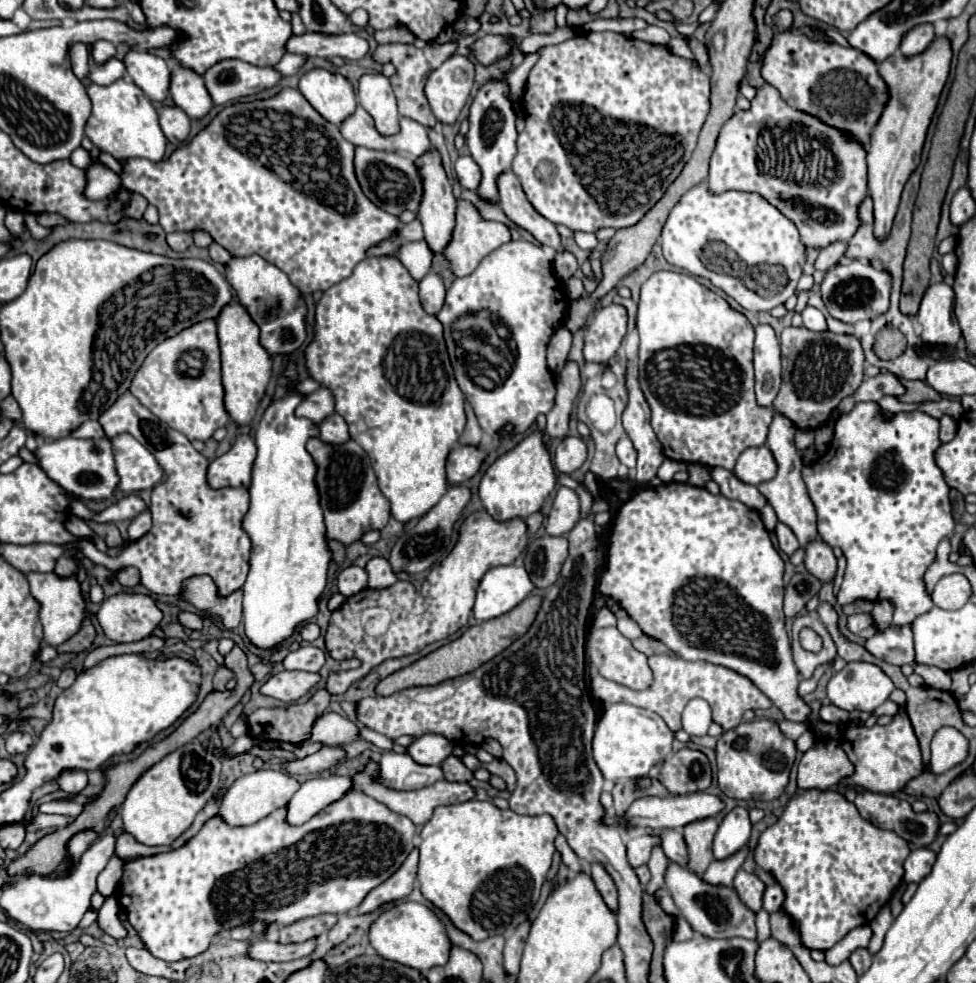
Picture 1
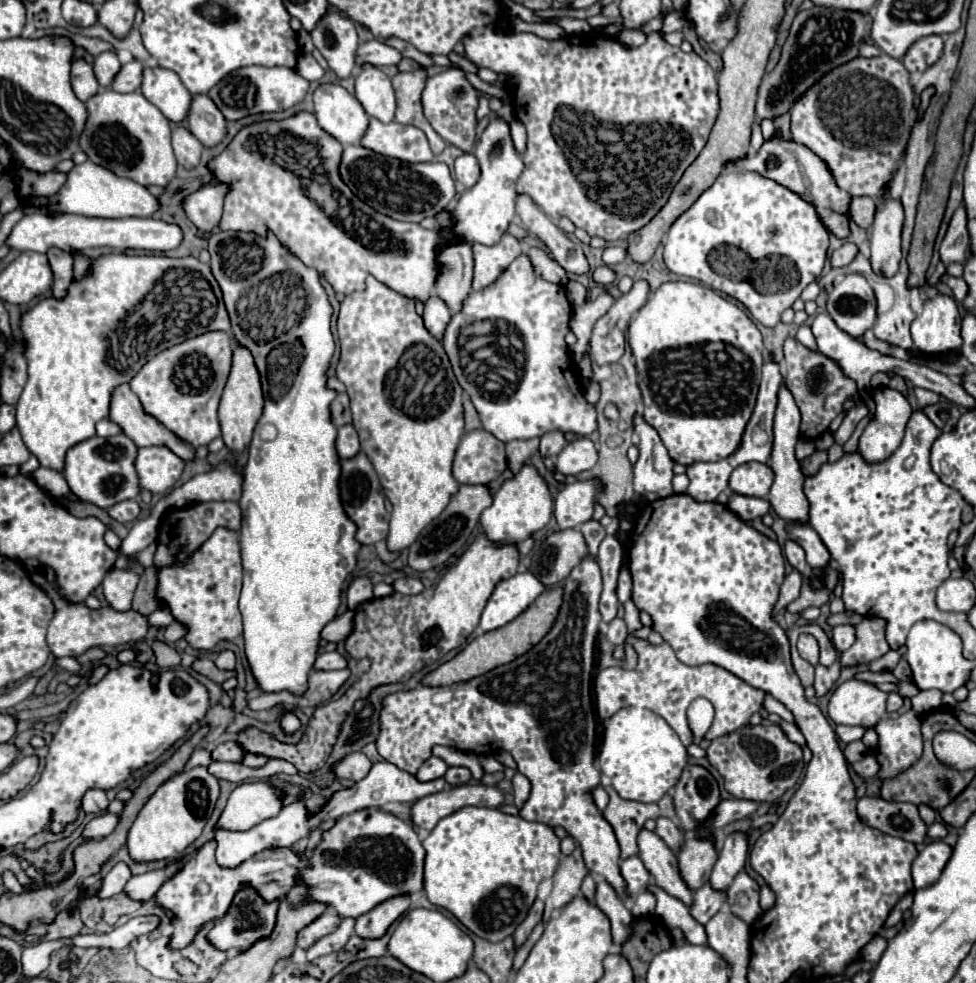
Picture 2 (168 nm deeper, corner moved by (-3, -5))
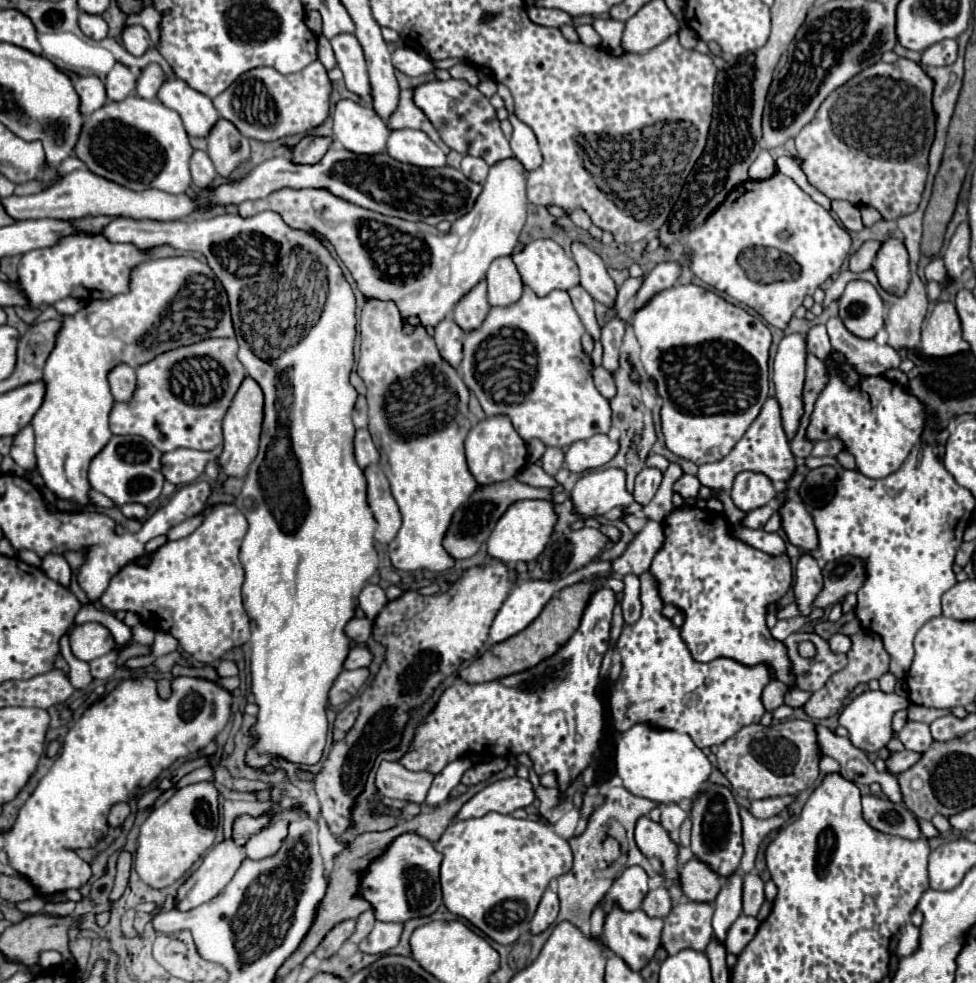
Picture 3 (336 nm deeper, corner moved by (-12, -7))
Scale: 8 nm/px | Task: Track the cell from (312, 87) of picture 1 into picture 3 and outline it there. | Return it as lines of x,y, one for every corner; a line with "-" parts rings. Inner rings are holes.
341,100
333,114
335,138
355,154
383,154
387,150
389,128
371,106

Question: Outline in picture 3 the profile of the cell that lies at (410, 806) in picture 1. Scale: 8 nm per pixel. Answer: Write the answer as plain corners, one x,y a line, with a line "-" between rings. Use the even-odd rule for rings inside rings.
519,776
505,778
499,782
493,782
485,786
481,792
477,792
457,814
457,820
465,818
479,818
489,812
499,814
511,814
517,808
527,808
535,800
535,792
529,780
523,780

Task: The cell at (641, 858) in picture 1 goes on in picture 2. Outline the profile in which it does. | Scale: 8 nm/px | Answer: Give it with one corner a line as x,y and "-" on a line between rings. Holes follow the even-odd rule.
628,856
626,860
622,860
620,872
622,872
624,880
626,880
626,892
632,898
640,890
644,890
650,884
650,880
652,880
652,876
650,876
648,868
644,866
644,862
640,860
640,856

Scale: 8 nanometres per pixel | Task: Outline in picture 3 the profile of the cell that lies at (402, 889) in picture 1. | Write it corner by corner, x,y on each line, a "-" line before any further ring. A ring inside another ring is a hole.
377,922
371,934
363,942
359,942
359,950
365,954
385,954
387,950
397,946
401,932
403,932
403,924

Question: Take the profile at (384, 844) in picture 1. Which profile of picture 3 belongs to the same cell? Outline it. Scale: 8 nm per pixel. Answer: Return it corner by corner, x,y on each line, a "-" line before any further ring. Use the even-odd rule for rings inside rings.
403,834
399,836
379,858
379,862
371,862
371,870
367,870
367,878
363,878
363,894
375,908
375,918
381,922
407,922
411,918
431,916
443,902
441,898
441,884
439,884
439,866
443,856
433,848
427,838
419,838
419,834

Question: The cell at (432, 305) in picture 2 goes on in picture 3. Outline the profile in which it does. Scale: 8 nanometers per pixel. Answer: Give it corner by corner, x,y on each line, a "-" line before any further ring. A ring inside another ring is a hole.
445,318
443,322
439,322
439,326
435,326
435,344
441,356
453,368
457,368
463,358
463,352
461,352
463,350
463,330
451,318

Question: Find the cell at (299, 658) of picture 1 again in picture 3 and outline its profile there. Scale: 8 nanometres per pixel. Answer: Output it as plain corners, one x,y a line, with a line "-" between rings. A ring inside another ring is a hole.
355,646
355,648
351,648
351,652
345,660
345,668
349,668
349,670
363,668
363,666
369,666
371,660
373,660
373,654
365,646

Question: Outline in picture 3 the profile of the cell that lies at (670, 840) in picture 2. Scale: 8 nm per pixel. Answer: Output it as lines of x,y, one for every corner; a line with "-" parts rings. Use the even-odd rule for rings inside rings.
677,804
661,806
661,820
659,822
667,832
677,832
685,818
687,818
687,812
681,810

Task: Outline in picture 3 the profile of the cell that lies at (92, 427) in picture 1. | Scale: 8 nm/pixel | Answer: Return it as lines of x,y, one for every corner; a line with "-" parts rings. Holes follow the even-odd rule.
207,338
191,346
181,346
169,352
163,352
153,360
149,360
147,364
137,366
135,396
129,402
115,402
109,414
111,432
121,436
139,434
157,448
213,450
223,442
221,422
245,376
247,372
243,370
243,364
237,360
235,338

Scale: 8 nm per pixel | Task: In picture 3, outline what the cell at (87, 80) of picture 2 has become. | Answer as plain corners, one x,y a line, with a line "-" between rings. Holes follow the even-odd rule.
83,76
75,84
75,92
79,94
79,112
83,116
91,116
95,110
99,110
105,102
105,84
99,76

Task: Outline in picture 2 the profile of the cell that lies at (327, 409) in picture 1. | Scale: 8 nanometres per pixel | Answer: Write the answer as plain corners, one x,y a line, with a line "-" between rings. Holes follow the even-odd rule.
338,394
330,406
330,414
332,414
332,422
334,426
342,426
342,424
350,424
352,416
350,416
350,406
348,406
348,396
346,394

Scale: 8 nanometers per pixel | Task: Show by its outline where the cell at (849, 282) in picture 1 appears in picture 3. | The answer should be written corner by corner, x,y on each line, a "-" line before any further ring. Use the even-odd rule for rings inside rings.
849,282
839,298
839,318
851,334
873,338
883,328
883,300
869,282

